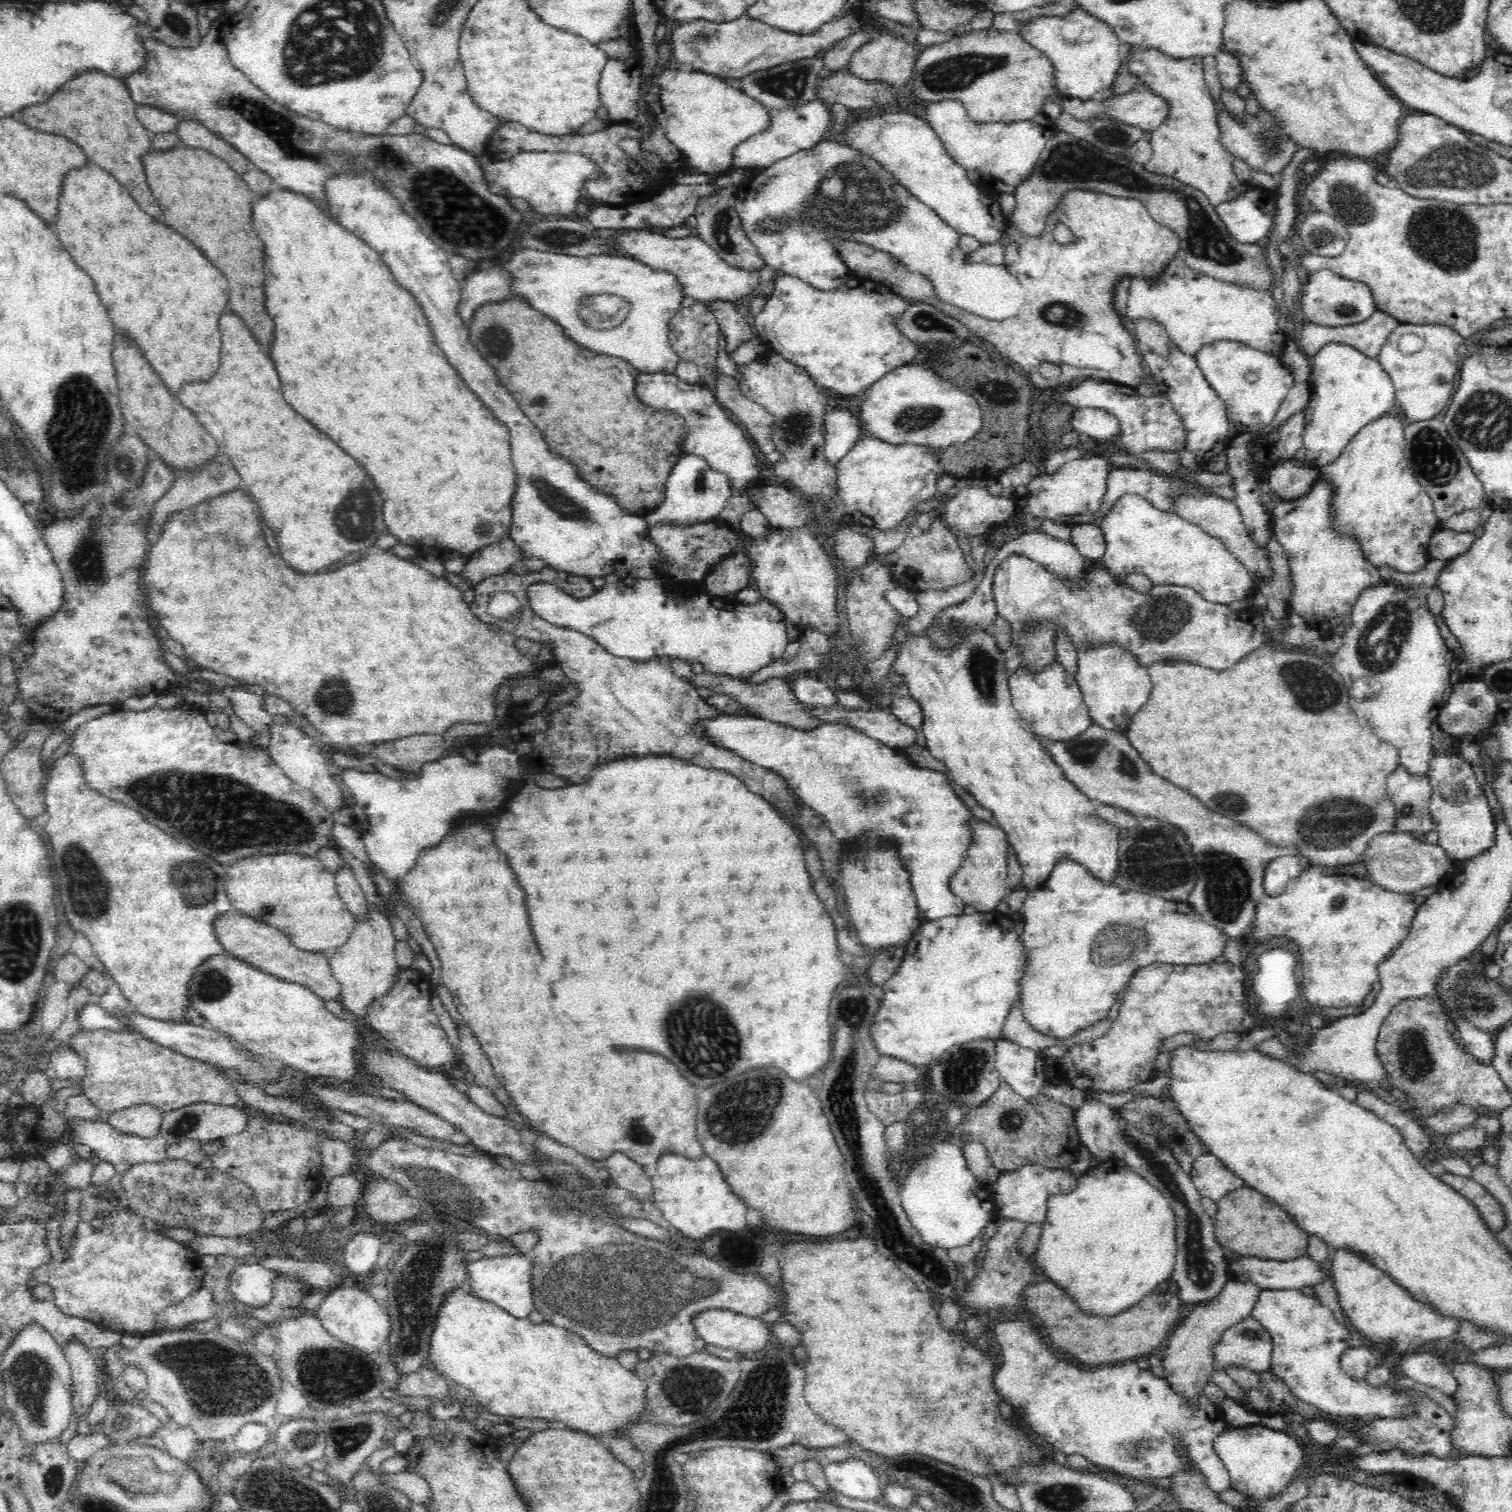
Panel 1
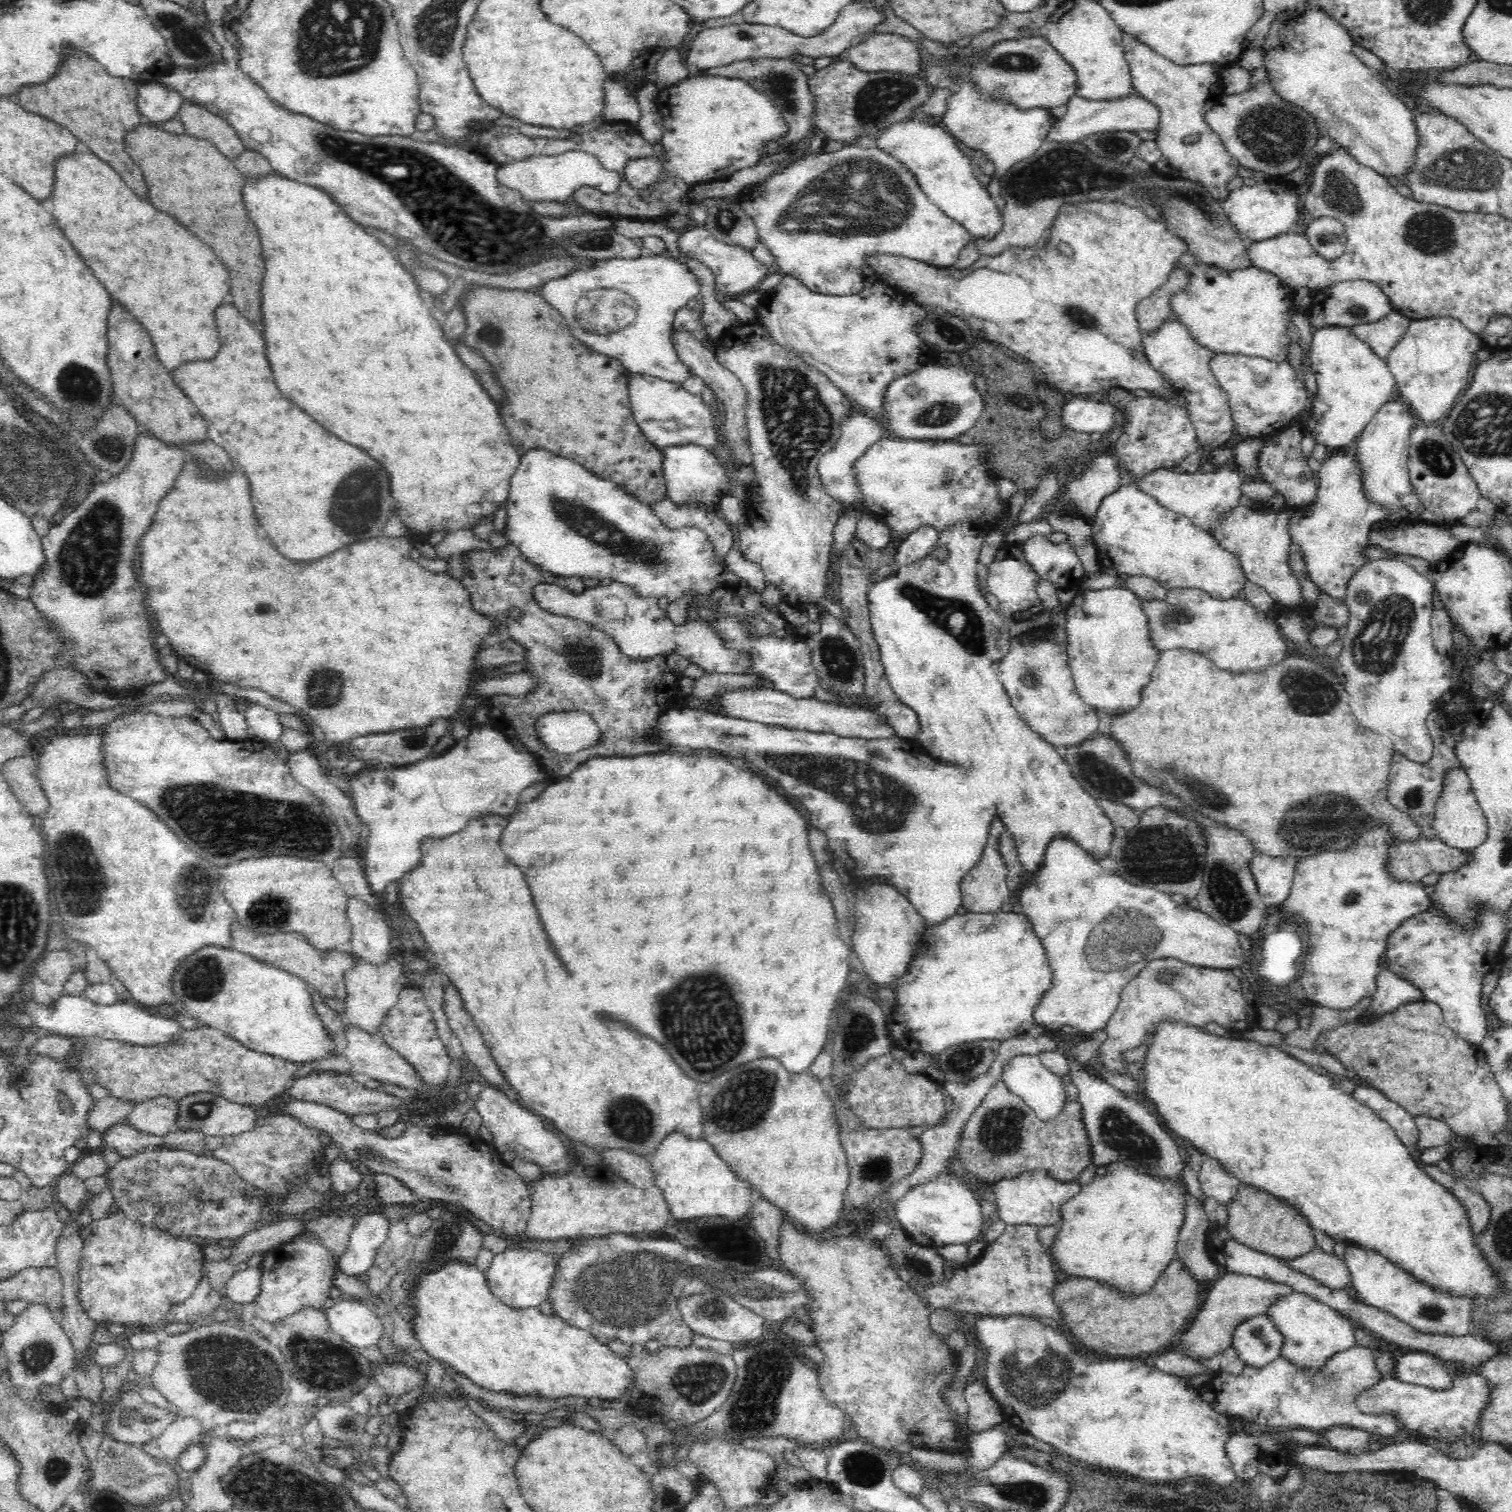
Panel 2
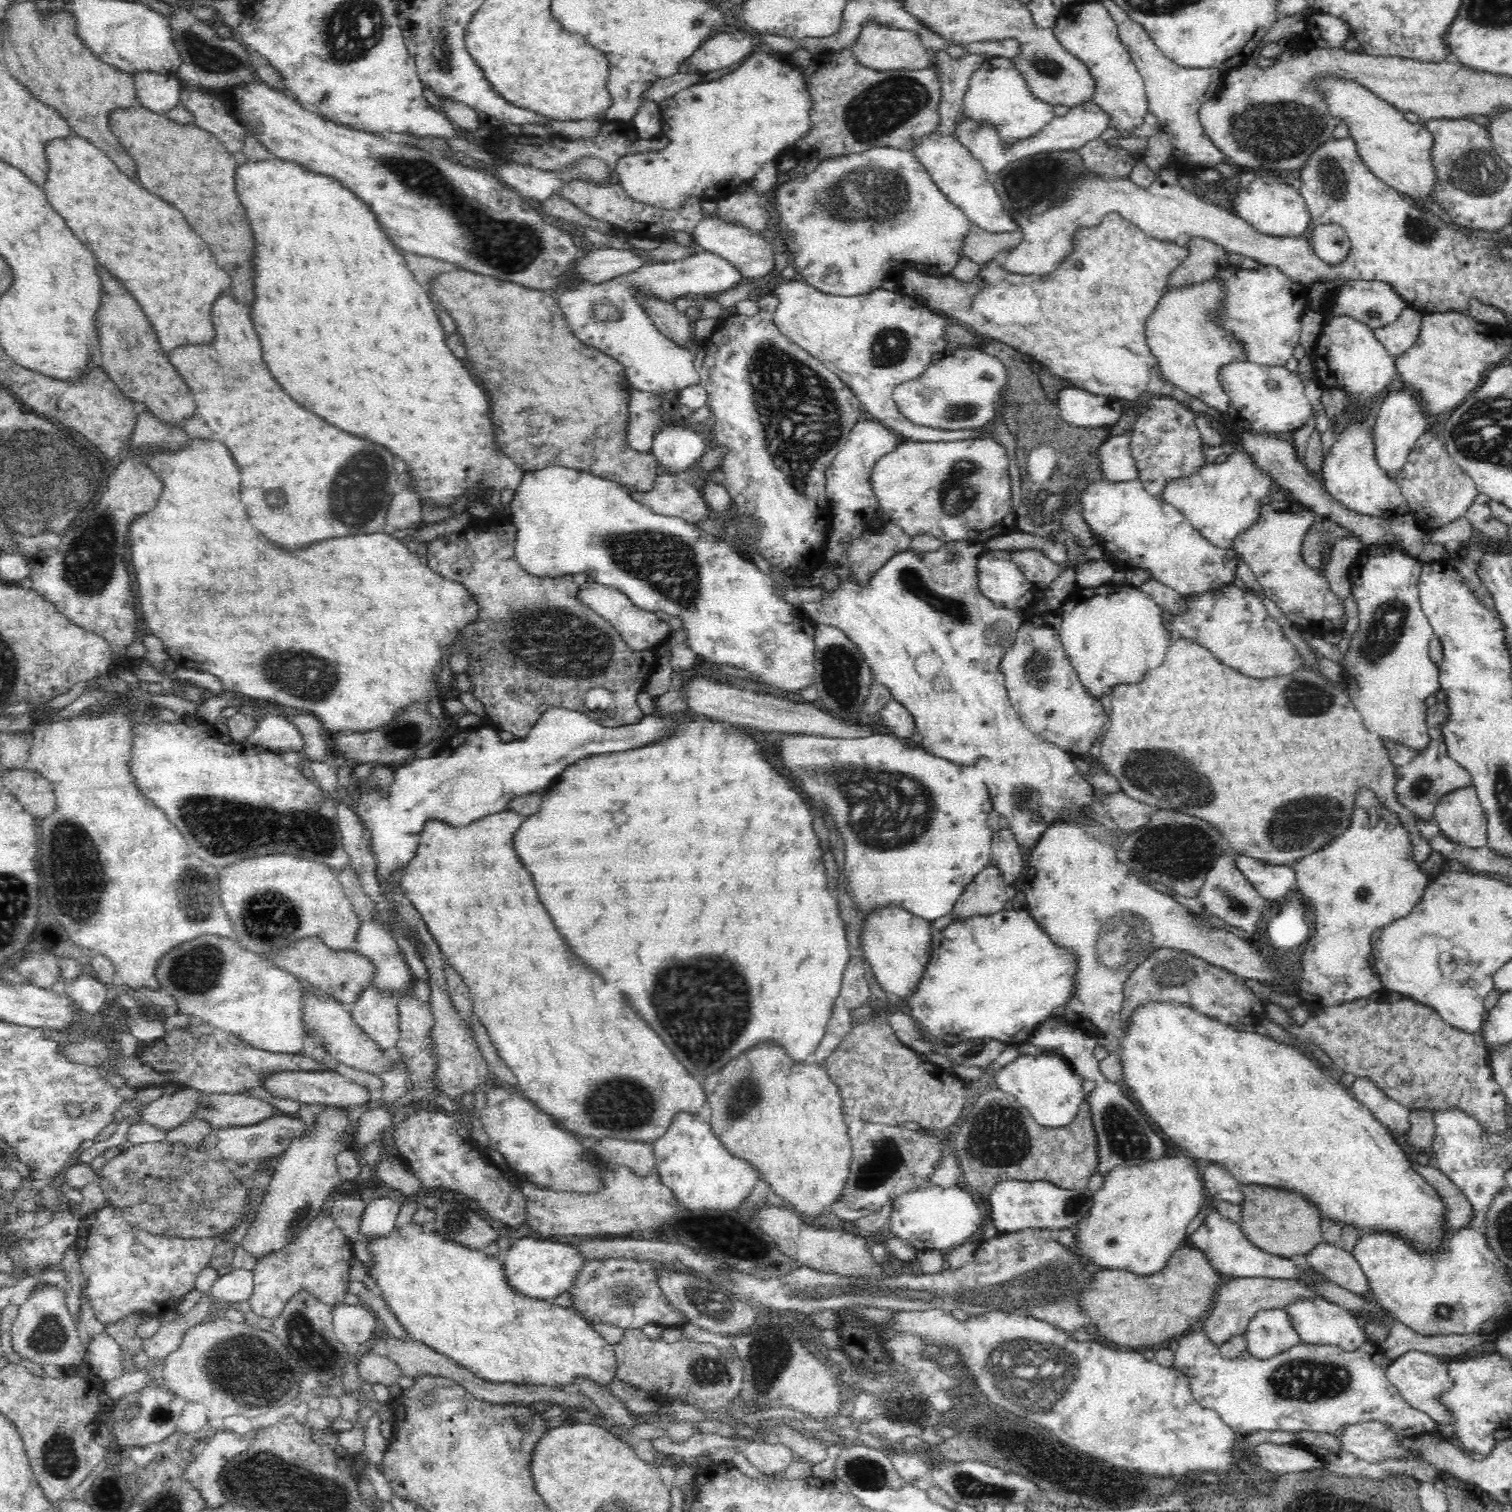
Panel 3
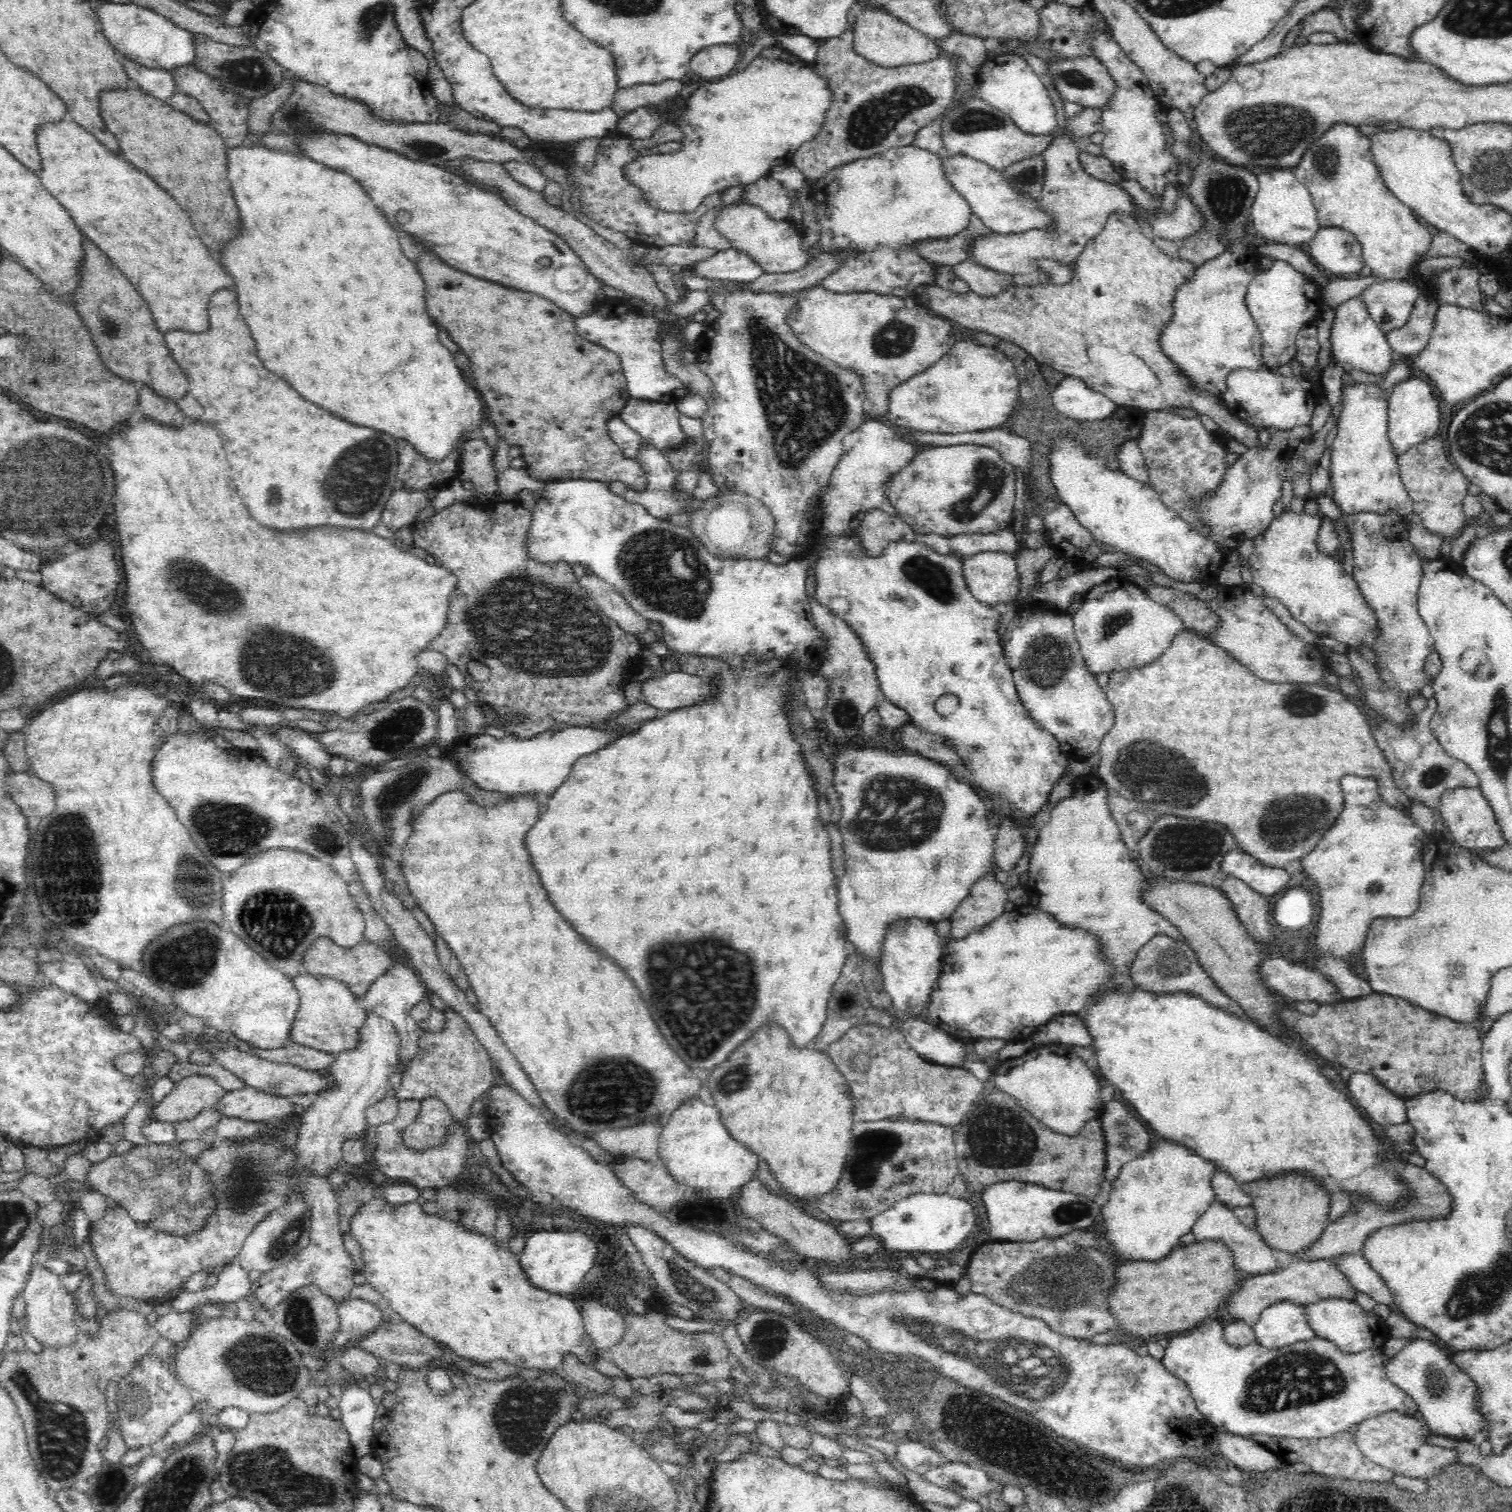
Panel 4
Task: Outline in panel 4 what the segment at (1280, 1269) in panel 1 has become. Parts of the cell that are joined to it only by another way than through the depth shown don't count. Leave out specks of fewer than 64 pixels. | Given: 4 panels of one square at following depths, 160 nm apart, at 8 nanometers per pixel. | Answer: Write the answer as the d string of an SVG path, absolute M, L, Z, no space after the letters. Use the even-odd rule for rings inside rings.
M1361 1253L1338 1257L1334 1259L1334 1263L1348 1277L1354 1290L1365 1292L1380 1304L1394 1303L1394 1293L1390 1291L1386 1281L1378 1275L1378 1272L1374 1271L1372 1265L1366 1261Z

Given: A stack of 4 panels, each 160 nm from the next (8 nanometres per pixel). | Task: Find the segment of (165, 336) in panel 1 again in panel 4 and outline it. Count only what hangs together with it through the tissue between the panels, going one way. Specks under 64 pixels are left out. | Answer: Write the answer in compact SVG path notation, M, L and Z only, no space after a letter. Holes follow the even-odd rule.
M72 118L58 122L44 123L37 128L37 147L41 158L38 172L41 182L52 192L54 198L72 214L78 228L100 246L108 258L128 276L136 290L148 302L156 326L162 333L168 330L186 330L186 332L204 332L208 330L208 302L210 296L234 284L232 276L222 270L222 266L210 256L210 250L198 238L194 224L188 214L178 206L178 202L162 190L146 172L134 168L118 154L110 152L102 142L88 132Z

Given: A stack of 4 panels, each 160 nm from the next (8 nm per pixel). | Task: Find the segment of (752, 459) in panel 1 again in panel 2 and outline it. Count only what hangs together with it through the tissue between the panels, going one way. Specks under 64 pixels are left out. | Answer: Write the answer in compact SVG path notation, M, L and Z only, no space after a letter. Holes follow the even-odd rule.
M638 374L630 378L630 404L636 424L650 444L660 449L674 445L698 444L708 450L720 448L714 429L714 416L700 394L688 392L683 385L655 376Z

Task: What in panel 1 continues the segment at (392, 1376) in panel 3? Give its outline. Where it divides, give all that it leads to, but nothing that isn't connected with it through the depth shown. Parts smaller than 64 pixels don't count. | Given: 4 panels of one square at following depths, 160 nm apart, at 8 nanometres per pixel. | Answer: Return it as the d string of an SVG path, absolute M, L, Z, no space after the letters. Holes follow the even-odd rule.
M424 1366L416 1372L400 1375L397 1391L402 1396L429 1396L431 1400L444 1401L450 1390L450 1381L438 1371Z

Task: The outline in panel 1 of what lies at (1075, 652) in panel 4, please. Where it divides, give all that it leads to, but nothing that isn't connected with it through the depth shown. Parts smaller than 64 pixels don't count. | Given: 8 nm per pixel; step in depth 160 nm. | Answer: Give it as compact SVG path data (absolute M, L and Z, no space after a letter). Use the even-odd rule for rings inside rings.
M1057 658L1037 673L1020 665L1014 674L1009 674L1008 680L1014 709L1031 726L1042 745L1072 740L1093 726L1077 680L1066 672Z

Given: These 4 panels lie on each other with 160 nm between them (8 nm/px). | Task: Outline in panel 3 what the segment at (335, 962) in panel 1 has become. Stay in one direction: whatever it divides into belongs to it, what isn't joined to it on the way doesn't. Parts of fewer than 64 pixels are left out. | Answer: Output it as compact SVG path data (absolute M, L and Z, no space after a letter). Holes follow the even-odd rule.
M368 986L351 1010L352 1020L381 1048L381 1051L390 1050L396 1046L400 1036L398 1001L402 998L397 992L383 994L375 986Z

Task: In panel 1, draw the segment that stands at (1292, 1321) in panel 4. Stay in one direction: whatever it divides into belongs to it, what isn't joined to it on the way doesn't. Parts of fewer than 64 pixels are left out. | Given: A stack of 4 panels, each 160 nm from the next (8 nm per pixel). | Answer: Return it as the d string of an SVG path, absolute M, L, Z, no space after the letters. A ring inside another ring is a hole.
M1249 1316L1239 1324L1230 1326L1222 1334L1218 1344L1214 1346L1214 1366L1225 1370L1227 1366L1236 1365L1259 1373L1270 1369L1273 1348L1272 1335L1258 1323L1258 1320Z

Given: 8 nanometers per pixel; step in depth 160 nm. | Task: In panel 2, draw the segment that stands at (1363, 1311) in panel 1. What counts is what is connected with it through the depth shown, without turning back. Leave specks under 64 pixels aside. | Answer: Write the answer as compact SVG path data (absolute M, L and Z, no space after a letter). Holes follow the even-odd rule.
M1348 1245L1343 1259L1350 1271L1350 1286L1362 1303L1390 1314L1416 1331L1448 1336L1464 1336L1471 1331L1474 1318L1472 1297L1454 1297L1448 1291L1430 1287L1386 1256L1362 1246Z

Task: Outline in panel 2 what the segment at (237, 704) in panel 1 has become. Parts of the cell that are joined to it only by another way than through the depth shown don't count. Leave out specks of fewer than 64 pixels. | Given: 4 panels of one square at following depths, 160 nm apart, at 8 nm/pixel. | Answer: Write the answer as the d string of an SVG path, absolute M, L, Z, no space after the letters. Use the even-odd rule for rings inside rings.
M251 702L244 714L251 735L256 736L260 742L270 745L282 738L285 727L276 712Z

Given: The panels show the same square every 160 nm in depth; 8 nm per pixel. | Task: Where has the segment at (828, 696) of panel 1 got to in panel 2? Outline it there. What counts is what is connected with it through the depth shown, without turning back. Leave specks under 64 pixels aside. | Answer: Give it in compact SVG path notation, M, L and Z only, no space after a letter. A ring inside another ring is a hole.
M530 448L520 456L510 487L505 504L507 517L504 533L514 546L519 547L527 560L533 562L542 572L552 572L564 577L586 576L596 580L610 578L614 582L629 584L638 596L656 600L666 596L670 604L682 598L684 594L693 594L689 608L694 608L698 602L704 602L703 607L698 607L699 618L707 620L713 626L726 648L739 650L749 656L752 673L765 678L774 689L785 692L793 698L815 697L814 688L820 684L806 643L808 638L797 636L794 632L796 628L792 625L788 626L789 633L782 638L774 635L752 637L746 631L744 625L746 616L754 616L764 608L777 610L764 601L761 592L750 587L747 581L732 573L725 563L716 559L714 545L701 528L664 527L664 523L654 514L651 505L636 500L614 481L602 479L580 463L545 448Z

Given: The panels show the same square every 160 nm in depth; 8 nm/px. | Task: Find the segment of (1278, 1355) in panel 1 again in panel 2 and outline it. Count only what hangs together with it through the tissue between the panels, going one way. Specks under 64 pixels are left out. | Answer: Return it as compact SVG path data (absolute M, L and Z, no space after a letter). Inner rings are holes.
M1293 1291L1286 1296L1280 1296L1272 1306L1268 1314L1273 1322L1284 1335L1284 1344L1280 1355L1284 1355L1290 1363L1317 1373L1331 1356L1337 1352L1345 1351L1354 1346L1355 1329L1350 1324L1350 1320L1343 1318L1334 1308L1316 1300L1307 1294ZM1466 1365L1468 1372L1454 1376L1453 1383L1447 1389L1433 1389L1410 1383L1403 1383L1398 1379L1386 1378L1370 1390L1362 1392L1356 1398L1356 1406L1364 1414L1388 1413L1394 1415L1398 1422L1415 1434L1437 1438L1443 1442L1458 1442L1470 1436L1479 1440L1478 1422L1482 1412L1490 1404L1490 1385L1488 1379ZM1470 1368L1474 1371L1470 1372Z

